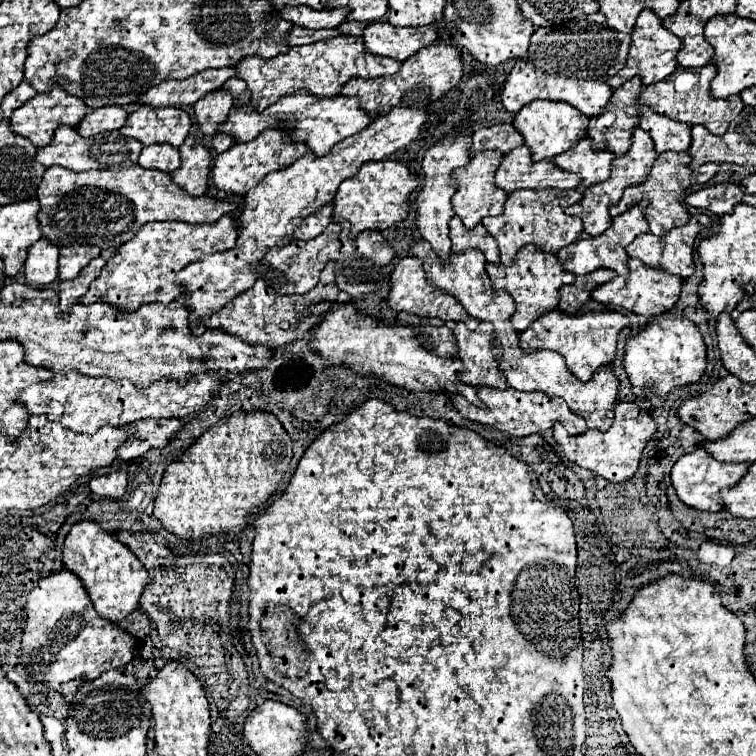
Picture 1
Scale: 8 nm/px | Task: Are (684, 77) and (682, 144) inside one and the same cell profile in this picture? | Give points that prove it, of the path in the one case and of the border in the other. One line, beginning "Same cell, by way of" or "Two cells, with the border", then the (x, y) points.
Two cells, with the border (639, 106), (648, 106), (657, 114), (668, 116), (671, 120), (676, 120), (677, 122), (690, 124), (692, 127)

